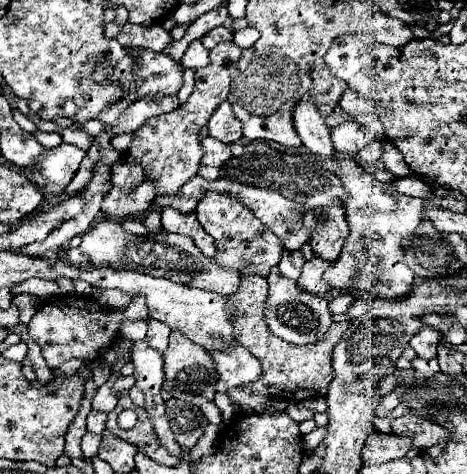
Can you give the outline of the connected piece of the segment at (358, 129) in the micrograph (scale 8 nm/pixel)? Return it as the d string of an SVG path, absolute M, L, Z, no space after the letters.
M347 121L331 129L331 141L333 141L335 153L355 157L357 151L361 151L371 139L367 137L363 125L355 121Z

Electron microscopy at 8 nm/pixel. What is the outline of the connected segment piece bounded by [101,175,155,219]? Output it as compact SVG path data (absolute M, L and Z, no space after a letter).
M145 175L141 185L137 185L133 193L123 193L119 187L111 187L103 199L101 211L105 215L111 213L111 217L117 217L117 219L141 215L149 207L151 197L155 197L155 183Z

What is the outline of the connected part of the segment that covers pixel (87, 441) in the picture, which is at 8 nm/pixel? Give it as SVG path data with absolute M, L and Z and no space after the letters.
M85 433L85 435L83 435L83 441L81 441L83 455L85 455L85 457L95 457L95 455L97 455L97 449L99 449L99 443L101 443L101 435Z

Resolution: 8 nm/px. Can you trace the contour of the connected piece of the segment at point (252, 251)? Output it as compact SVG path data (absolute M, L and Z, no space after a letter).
M205 191L203 199L197 205L197 219L203 225L203 229L215 239L217 243L215 261L221 263L223 267L239 271L245 263L251 263L259 275L267 277L269 269L279 263L283 241L267 225L263 225L249 207L245 207L231 193Z

